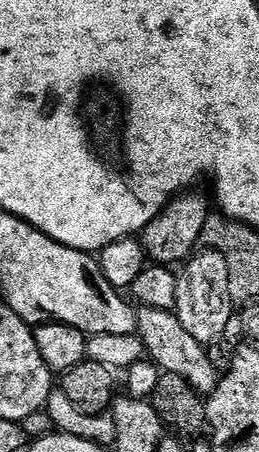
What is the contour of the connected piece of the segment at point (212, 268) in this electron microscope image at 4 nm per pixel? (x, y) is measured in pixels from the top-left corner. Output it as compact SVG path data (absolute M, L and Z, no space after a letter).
M203 248L181 266L177 278L176 307L172 312L180 319L184 331L207 347L221 342L218 340L225 335L230 320L236 317L236 303L228 291L228 263L224 263L224 255Z

